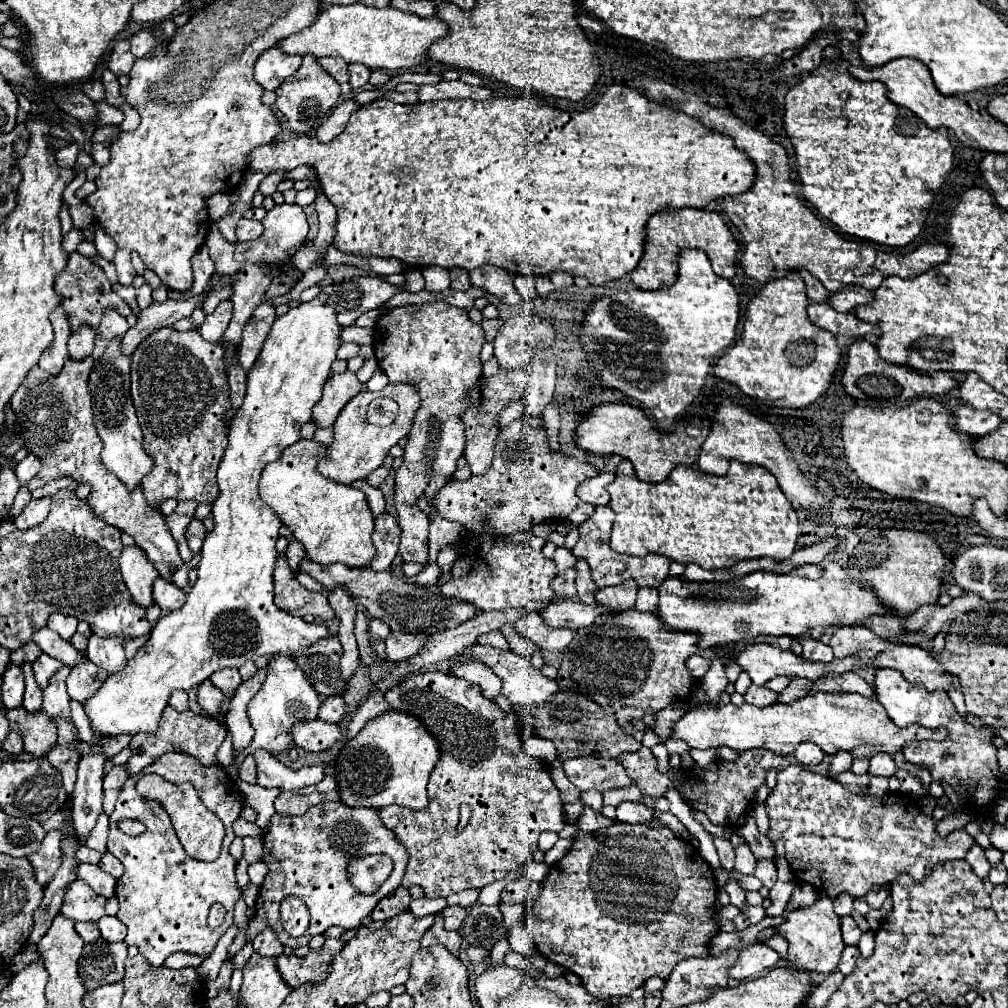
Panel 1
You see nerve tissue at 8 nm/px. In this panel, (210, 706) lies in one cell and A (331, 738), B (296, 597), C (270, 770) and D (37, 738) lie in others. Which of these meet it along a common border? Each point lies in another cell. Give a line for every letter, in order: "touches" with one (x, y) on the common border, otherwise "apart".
A: apart
B: apart
C: apart
D: apart

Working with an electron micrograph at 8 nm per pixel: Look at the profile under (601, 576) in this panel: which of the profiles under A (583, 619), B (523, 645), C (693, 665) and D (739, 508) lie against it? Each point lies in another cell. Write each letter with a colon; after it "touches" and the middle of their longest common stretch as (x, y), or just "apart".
A: apart
B: apart
C: apart
D: touches (628, 553)

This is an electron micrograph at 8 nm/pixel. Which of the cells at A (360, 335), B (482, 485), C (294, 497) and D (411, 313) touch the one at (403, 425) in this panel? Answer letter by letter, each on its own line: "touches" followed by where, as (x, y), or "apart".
A: apart
B: apart
C: touches (326, 476)
D: touches (419, 404)

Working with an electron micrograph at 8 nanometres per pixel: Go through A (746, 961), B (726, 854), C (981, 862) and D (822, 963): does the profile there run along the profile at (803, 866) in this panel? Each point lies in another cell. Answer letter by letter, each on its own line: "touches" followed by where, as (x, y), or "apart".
A: apart
B: apart
C: touches (969, 850)
D: touches (827, 895)

